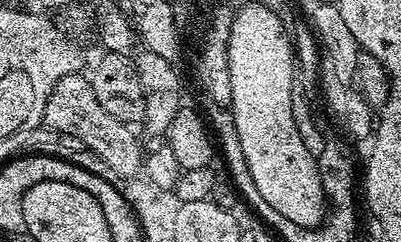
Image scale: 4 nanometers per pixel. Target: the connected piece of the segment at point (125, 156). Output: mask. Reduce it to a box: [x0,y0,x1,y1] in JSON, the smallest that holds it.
[42,73,145,175]

